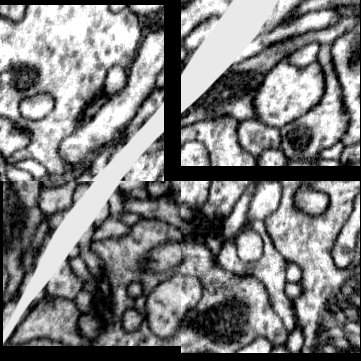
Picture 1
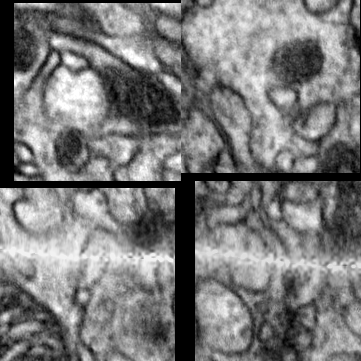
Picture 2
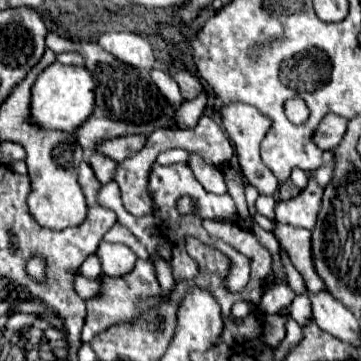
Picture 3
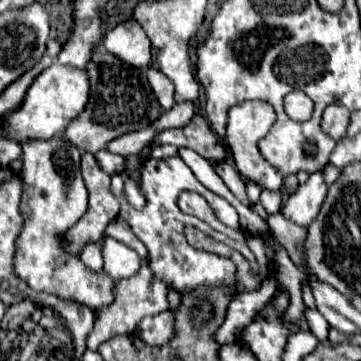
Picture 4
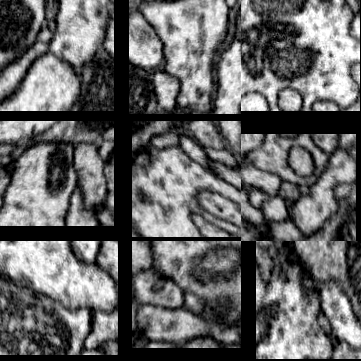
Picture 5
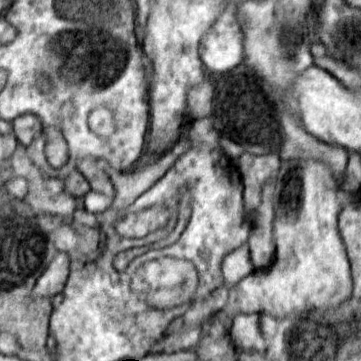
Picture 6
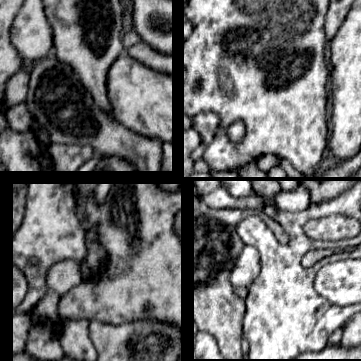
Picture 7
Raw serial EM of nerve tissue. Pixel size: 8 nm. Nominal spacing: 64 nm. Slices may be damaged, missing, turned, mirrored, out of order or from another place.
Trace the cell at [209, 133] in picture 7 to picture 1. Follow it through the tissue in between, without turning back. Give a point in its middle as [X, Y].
[1, 134]

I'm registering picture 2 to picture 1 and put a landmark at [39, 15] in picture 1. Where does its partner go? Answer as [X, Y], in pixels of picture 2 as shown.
[289, 3]

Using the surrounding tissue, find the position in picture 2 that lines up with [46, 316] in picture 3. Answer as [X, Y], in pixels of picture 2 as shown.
[48, 324]

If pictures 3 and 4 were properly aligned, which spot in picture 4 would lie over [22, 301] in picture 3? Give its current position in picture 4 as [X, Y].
[24, 302]

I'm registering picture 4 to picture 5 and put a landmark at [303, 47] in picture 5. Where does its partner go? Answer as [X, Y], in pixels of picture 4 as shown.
[307, 50]

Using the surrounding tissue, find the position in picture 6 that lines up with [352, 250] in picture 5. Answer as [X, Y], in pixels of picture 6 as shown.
[42, 246]

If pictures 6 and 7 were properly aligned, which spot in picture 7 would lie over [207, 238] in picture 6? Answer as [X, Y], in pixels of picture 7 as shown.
[37, 246]

